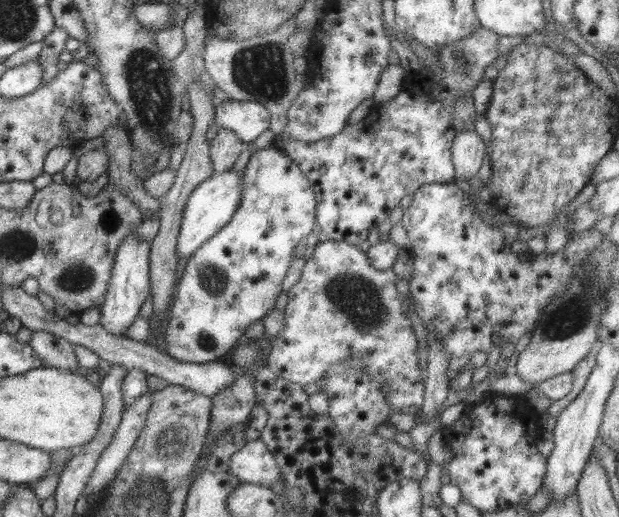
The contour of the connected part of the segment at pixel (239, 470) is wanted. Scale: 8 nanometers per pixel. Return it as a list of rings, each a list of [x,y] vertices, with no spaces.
[[[259,437],[246,441],[243,447],[232,453],[227,465],[229,473],[243,483],[259,484],[271,489],[281,481],[280,469]]]

